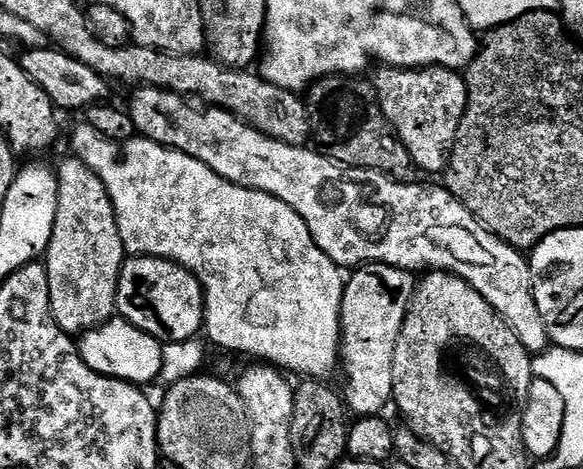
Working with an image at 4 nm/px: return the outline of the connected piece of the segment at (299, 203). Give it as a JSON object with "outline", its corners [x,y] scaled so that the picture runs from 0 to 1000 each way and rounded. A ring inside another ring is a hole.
{"outline":[[[238,183],[230,196],[228,245],[240,292],[280,307],[285,316],[302,316],[352,345],[358,362],[407,397],[432,401],[489,431],[516,456],[544,525],[551,525],[551,533],[557,533],[557,542],[564,542],[583,571],[607,576],[624,563],[666,563],[676,571],[696,571],[707,584],[727,576],[775,580],[779,588],[806,601],[842,646],[849,663],[890,710],[906,751],[923,755],[942,742],[938,689],[918,642],[918,593],[906,548],[892,531],[868,520],[858,503],[844,499],[767,399],[731,401],[720,388],[679,384],[676,375],[642,367],[626,354],[614,360],[614,392],[605,377],[595,375],[602,371],[590,352],[575,348],[552,322],[539,324],[533,311],[491,307],[456,290],[446,273],[386,230],[364,230],[358,222],[292,196],[288,188]]]}

